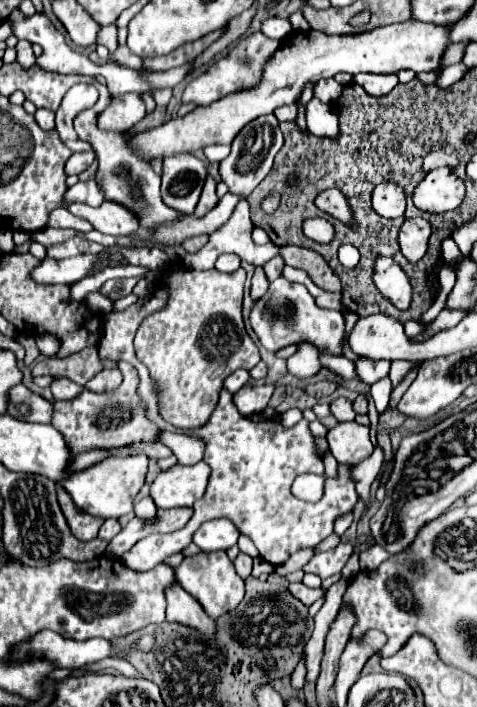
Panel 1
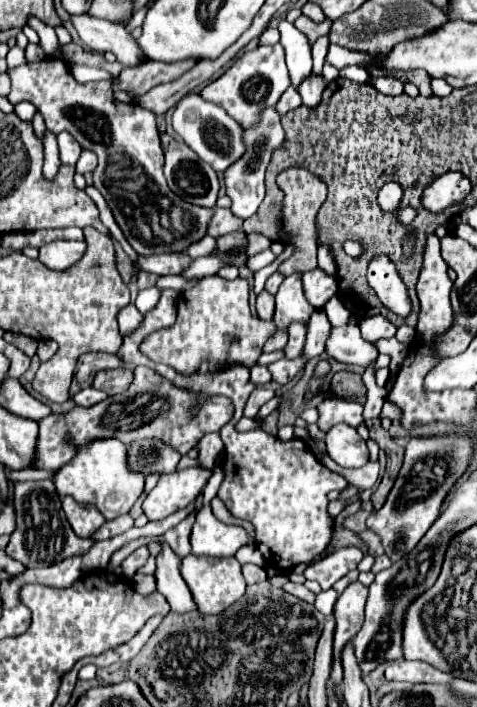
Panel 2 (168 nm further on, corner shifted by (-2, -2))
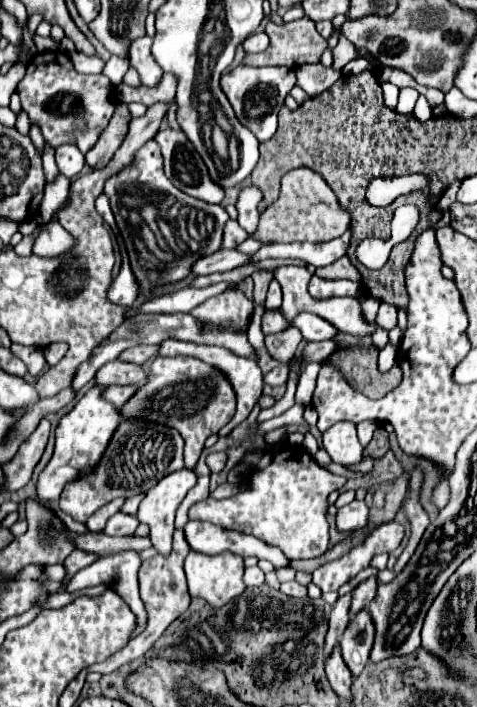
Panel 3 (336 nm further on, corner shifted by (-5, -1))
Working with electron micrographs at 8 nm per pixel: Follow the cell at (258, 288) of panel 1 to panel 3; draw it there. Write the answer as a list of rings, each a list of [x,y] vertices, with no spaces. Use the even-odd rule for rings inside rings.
[[[268,311],[262,317],[262,333],[264,335],[272,335],[272,333],[280,333],[288,327],[290,323],[280,315],[280,311]]]

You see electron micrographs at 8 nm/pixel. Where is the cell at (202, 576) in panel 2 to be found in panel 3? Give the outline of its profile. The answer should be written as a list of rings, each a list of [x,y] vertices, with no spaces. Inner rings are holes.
[[[190,551],[186,561],[184,561],[184,571],[188,577],[188,591],[192,597],[202,597],[206,599],[212,607],[222,607],[230,599],[242,595],[246,589],[242,575],[244,575],[244,561],[236,553],[218,553],[218,555],[204,555]]]

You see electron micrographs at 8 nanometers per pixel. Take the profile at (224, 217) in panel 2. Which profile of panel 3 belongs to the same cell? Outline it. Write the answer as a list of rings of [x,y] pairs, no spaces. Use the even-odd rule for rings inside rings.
[[[228,221],[224,229],[224,247],[226,249],[236,249],[242,241],[248,239],[248,233],[238,225],[238,221]]]

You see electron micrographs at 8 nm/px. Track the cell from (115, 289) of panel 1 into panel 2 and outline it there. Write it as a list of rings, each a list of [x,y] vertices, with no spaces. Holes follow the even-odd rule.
[[[159,276],[157,282],[155,282],[155,286],[161,288],[161,290],[163,290],[163,288],[173,288],[173,290],[177,290],[177,292],[185,292],[187,288],[195,286],[195,282],[197,282],[197,280],[187,282],[187,280],[181,278],[181,276]]]

